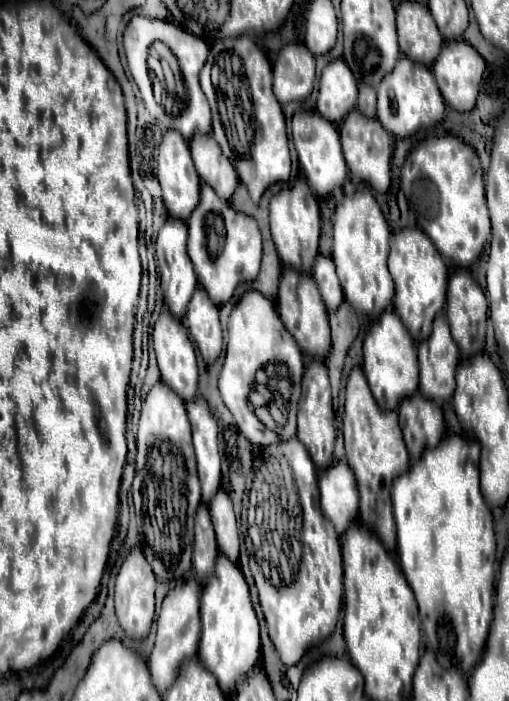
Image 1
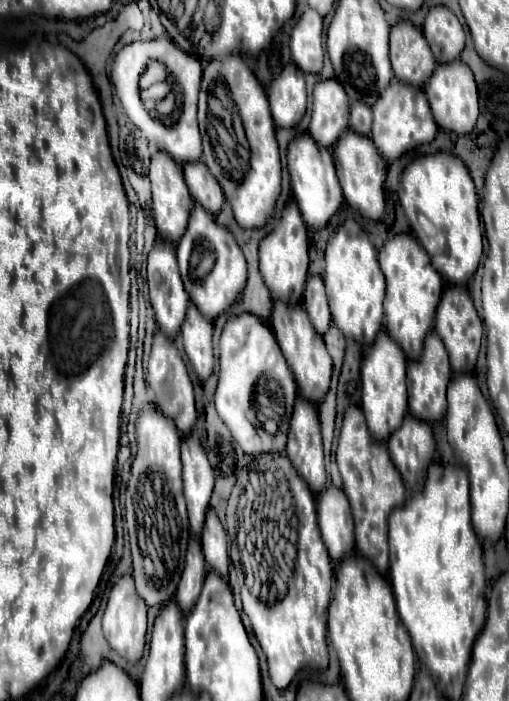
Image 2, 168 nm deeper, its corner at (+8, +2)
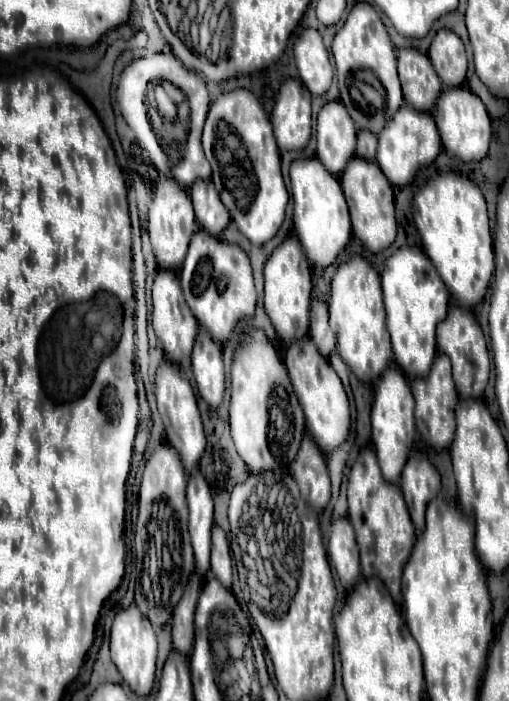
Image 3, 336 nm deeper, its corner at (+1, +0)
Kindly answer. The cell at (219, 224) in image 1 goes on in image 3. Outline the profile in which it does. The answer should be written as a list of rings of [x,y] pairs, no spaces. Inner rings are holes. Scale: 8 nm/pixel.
[[[203,230],[195,232],[183,268],[179,272],[179,282],[189,310],[195,314],[199,326],[207,330],[217,344],[229,342],[239,320],[249,320],[255,316],[257,296],[251,264],[247,254],[235,244],[219,242]]]

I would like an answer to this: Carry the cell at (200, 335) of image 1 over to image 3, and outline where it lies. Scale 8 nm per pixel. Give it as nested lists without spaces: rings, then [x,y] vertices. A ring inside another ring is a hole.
[[[199,330],[197,334],[191,366],[199,396],[207,402],[211,410],[217,410],[225,396],[223,358],[221,358],[221,348],[213,342],[213,338],[205,330]]]

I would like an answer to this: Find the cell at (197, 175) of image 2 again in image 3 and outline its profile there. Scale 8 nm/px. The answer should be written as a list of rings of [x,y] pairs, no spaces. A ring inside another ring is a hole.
[[[195,182],[195,186],[189,188],[189,196],[195,208],[197,224],[207,230],[211,236],[221,236],[221,232],[229,224],[229,210],[223,206],[219,192],[211,182]]]

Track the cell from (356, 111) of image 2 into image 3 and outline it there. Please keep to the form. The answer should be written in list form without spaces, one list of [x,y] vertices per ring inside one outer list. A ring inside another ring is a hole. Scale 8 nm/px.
[[[361,130],[357,134],[357,156],[367,160],[367,162],[373,162],[375,160],[375,148],[377,148],[377,136],[371,134],[371,132],[365,132]]]

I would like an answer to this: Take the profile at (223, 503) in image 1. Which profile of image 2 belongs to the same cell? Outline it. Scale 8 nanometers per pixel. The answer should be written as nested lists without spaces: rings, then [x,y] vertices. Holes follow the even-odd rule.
[[[208,510],[200,542],[202,542],[202,550],[204,550],[204,558],[206,558],[208,566],[212,570],[216,570],[222,578],[228,578],[228,564],[230,564],[228,534],[222,528],[216,512],[212,512],[212,510]]]

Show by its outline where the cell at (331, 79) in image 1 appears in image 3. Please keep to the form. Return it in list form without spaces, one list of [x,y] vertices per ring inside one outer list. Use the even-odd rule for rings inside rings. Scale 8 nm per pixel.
[[[339,100],[329,102],[321,108],[317,116],[317,158],[333,176],[341,176],[347,162],[355,156],[355,134],[355,124],[351,122],[351,116]]]

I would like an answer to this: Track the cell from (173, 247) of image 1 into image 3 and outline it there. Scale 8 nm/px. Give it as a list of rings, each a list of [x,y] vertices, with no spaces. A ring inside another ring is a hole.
[[[159,270],[153,284],[153,312],[151,312],[153,330],[167,354],[167,358],[173,364],[183,364],[191,358],[191,350],[197,336],[197,322],[191,310],[187,310],[187,304],[183,302],[183,290],[179,286],[179,278],[171,270]]]

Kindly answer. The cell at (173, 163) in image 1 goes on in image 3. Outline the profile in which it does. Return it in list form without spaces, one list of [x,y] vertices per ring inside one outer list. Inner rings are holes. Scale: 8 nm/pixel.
[[[161,178],[155,190],[155,196],[151,200],[151,206],[149,206],[149,222],[147,222],[153,254],[161,270],[177,272],[183,266],[183,258],[187,254],[189,240],[197,228],[199,226],[195,222],[193,206],[191,206],[187,192],[173,178]]]

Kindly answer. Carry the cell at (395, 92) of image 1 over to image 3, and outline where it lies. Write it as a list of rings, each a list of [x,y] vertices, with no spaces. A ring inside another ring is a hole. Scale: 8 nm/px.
[[[403,106],[379,134],[377,164],[383,170],[383,174],[387,174],[387,180],[393,186],[403,188],[415,180],[421,168],[433,164],[439,152],[441,152],[441,142],[439,142],[439,132],[435,130],[433,118],[425,112],[415,112],[413,108]]]

